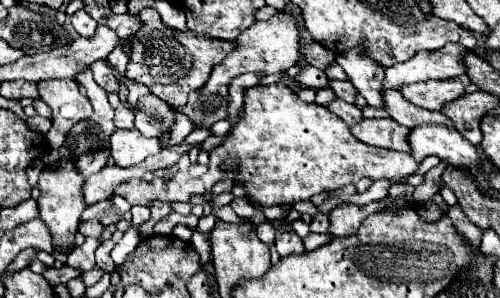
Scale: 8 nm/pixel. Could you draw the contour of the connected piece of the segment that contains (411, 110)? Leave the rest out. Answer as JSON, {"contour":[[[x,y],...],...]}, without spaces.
{"contour":[[[385,90],[383,94],[383,108],[387,110],[387,114],[407,126],[413,128],[413,124],[445,124],[445,126],[453,126],[449,124],[449,120],[445,120],[445,116],[441,112],[431,112],[431,110],[421,110],[415,104],[409,104],[401,94],[397,94],[397,90]]]}

